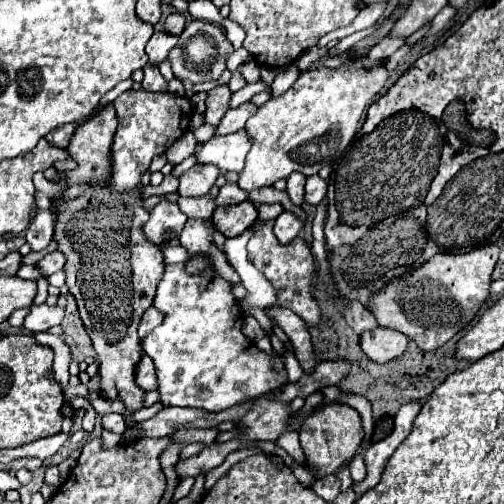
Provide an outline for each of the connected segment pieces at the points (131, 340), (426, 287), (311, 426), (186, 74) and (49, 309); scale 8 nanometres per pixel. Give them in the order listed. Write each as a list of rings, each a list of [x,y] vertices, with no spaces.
[[[108,104],[96,116],[92,116],[90,120],[86,120],[76,128],[66,152],[72,158],[78,158],[78,166],[74,170],[64,172],[66,186],[80,182],[80,184],[88,184],[94,190],[86,190],[78,198],[68,200],[66,204],[58,204],[54,216],[54,242],[58,244],[58,252],[66,256],[66,264],[64,264],[66,286],[68,292],[76,298],[80,318],[86,326],[86,332],[92,338],[92,344],[100,360],[100,376],[102,376],[100,390],[106,400],[122,400],[126,404],[128,412],[124,414],[124,418],[130,424],[132,422],[130,414],[142,408],[142,396],[144,396],[144,392],[138,390],[134,384],[134,364],[138,364],[138,356],[140,356],[140,338],[136,328],[142,314],[152,306],[156,286],[164,272],[164,254],[160,252],[158,246],[146,240],[142,232],[142,226],[148,220],[148,210],[142,206],[142,192],[138,188],[122,190],[122,192],[108,190],[110,166],[112,166],[110,148],[112,148],[116,126],[118,120],[116,120],[114,106]]]
[[[488,244],[486,248],[478,248],[468,254],[440,252],[422,268],[392,280],[386,288],[374,294],[374,318],[382,328],[392,328],[408,336],[420,350],[436,350],[474,320],[476,312],[490,294],[490,276],[496,260],[496,244]]]
[[[334,404],[318,410],[314,416],[306,418],[300,430],[300,446],[306,456],[306,466],[310,468],[314,478],[336,474],[338,468],[348,464],[356,456],[356,452],[362,446],[362,440],[364,440],[364,428],[360,414],[346,404]]]
[[[206,20],[188,22],[186,30],[178,36],[178,46],[172,50],[172,70],[176,78],[188,78],[190,82],[208,82],[216,80],[226,70],[226,58],[234,52],[232,44],[226,40],[226,34],[220,26],[210,24]]]
[[[32,304],[28,316],[24,318],[24,328],[28,332],[46,332],[52,326],[58,326],[64,318],[64,308],[48,304]]]

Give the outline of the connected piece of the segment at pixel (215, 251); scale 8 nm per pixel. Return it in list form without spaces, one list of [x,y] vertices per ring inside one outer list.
[[[214,242],[210,245],[210,251],[214,255],[214,265],[218,274],[232,284],[241,283],[238,273],[228,263],[226,256],[216,247]]]

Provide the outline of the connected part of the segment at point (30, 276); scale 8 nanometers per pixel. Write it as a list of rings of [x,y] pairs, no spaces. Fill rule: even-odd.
[[[23,265],[17,272],[17,276],[25,280],[37,280],[44,277],[42,271],[38,266],[34,265]]]

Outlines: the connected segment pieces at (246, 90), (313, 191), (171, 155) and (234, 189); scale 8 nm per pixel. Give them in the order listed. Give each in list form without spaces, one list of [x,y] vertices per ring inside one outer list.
[[[256,82],[256,84],[246,84],[242,90],[238,90],[238,92],[234,92],[232,94],[232,108],[236,108],[236,106],[240,106],[240,104],[244,104],[244,102],[248,102],[254,94],[258,94],[258,92],[271,92],[271,87],[269,84],[265,82]]]
[[[310,176],[306,180],[306,194],[304,194],[304,200],[312,206],[316,206],[322,198],[326,196],[326,182],[320,178],[320,176]]]
[[[188,130],[180,140],[176,140],[176,142],[166,150],[166,158],[168,158],[168,162],[170,162],[172,166],[184,162],[188,156],[194,154],[196,144],[198,144],[198,142],[196,142],[194,134]]]
[[[226,184],[220,188],[220,194],[216,196],[216,204],[238,204],[248,200],[248,192],[240,190],[238,184]]]

